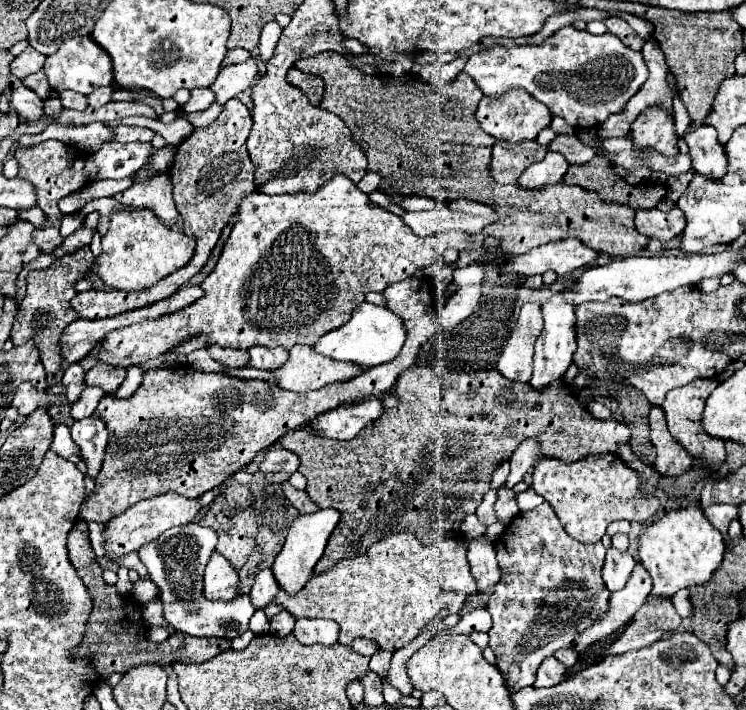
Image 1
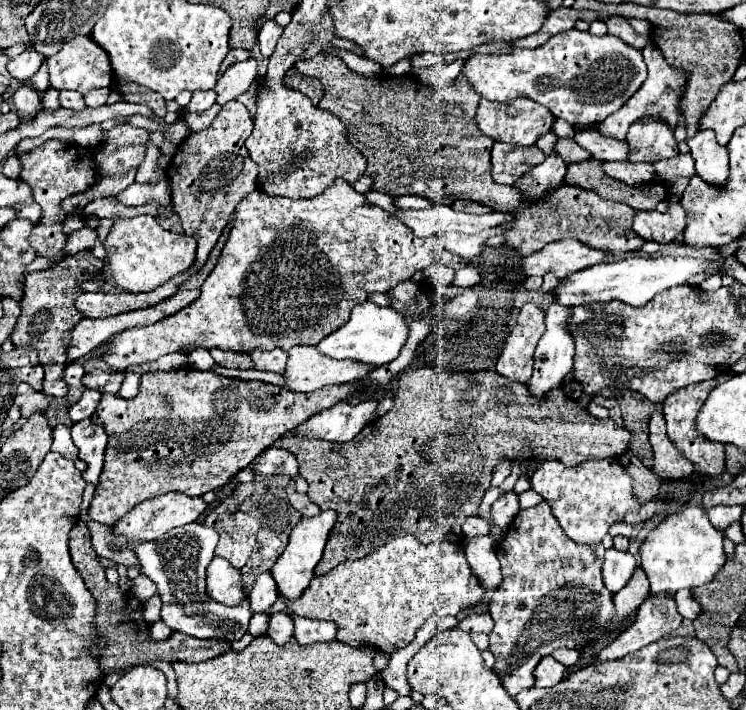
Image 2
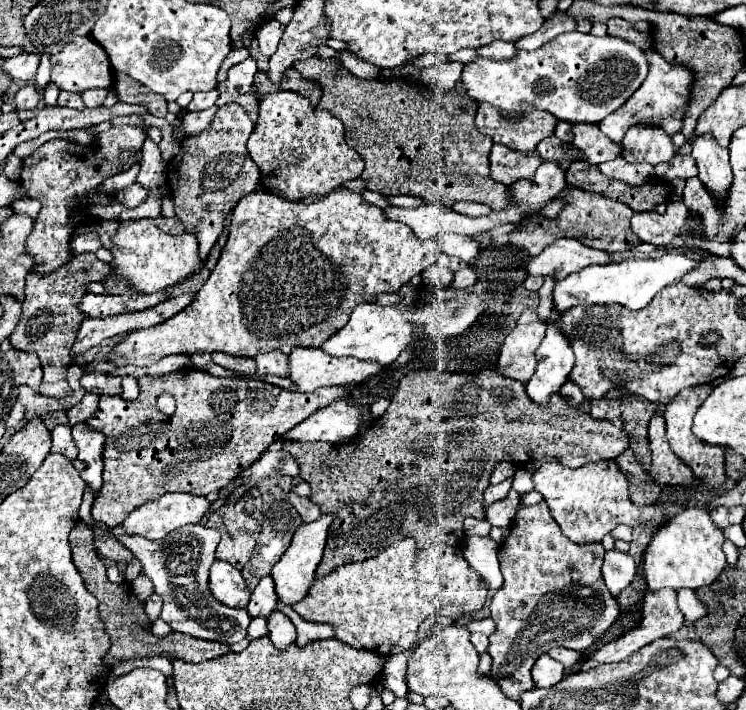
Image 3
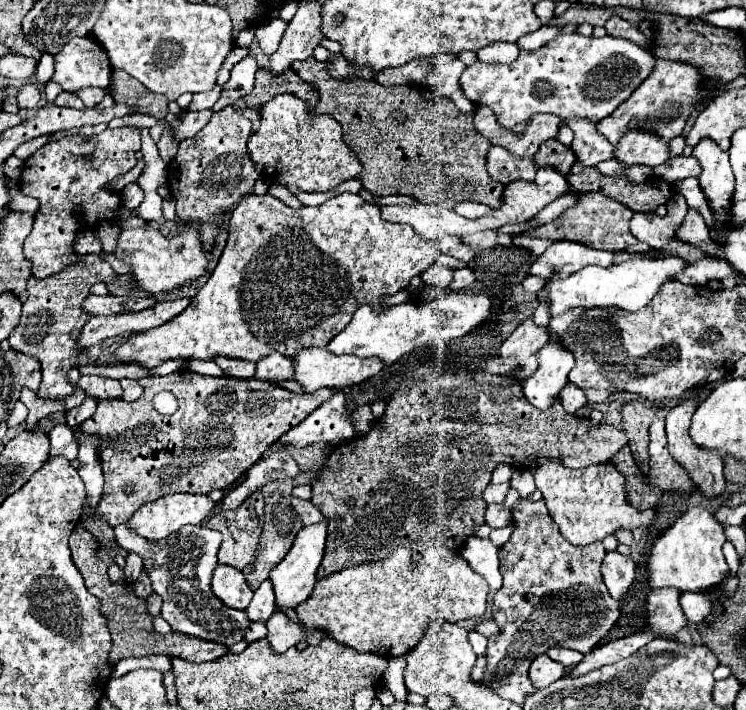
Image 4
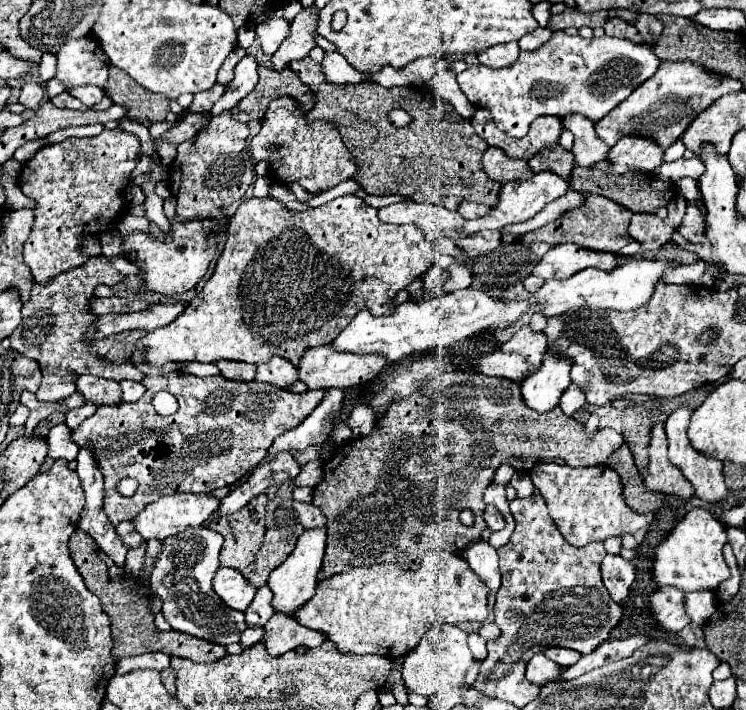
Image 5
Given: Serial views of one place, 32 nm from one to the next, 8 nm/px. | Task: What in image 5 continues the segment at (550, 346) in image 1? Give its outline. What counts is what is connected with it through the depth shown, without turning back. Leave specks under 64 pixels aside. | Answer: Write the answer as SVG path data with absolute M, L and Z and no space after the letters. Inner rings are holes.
M546 348L542 356L540 370L522 382L522 398L536 412L548 412L558 402L562 392L570 384L570 368L572 358L558 356L550 348Z

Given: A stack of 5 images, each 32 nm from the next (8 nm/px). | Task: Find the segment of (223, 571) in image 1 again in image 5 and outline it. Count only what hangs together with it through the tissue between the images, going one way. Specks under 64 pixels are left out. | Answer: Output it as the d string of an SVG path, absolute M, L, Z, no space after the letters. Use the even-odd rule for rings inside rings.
M224 566L216 570L212 584L214 584L214 592L220 596L220 600L226 606L242 612L248 608L248 604L256 594L256 588L250 582L246 582L246 578L238 570Z

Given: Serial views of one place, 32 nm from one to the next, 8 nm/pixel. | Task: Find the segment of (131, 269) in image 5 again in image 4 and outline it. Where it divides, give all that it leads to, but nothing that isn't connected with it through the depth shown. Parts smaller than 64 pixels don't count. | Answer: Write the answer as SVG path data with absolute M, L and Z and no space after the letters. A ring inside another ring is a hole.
M102 250L99 255L102 259L108 261L118 275L130 273L130 268L128 268L123 262L120 262L113 254L108 254Z

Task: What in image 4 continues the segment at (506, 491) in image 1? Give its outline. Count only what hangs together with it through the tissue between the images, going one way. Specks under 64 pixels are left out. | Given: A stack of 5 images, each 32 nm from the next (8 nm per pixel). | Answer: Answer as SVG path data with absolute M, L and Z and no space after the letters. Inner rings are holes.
M510 488L506 500L502 504L490 504L486 508L486 522L492 526L492 528L504 528L504 526L510 526L510 520L512 520L512 506L514 502L520 498L520 494Z

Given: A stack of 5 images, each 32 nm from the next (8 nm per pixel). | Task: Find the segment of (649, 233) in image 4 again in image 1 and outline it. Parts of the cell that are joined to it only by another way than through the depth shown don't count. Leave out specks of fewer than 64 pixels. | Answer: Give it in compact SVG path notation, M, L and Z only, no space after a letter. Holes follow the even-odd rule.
M674 206L668 212L662 212L658 208L638 210L634 222L636 222L638 232L642 232L650 238L658 238L660 242L666 242L666 240L682 234L686 228L686 218L678 206Z

